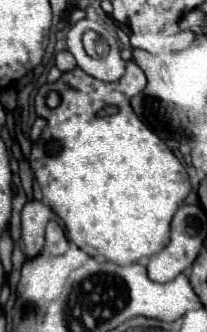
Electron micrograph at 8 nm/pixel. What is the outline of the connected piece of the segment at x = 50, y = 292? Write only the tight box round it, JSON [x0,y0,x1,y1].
[16,61,190,316]

